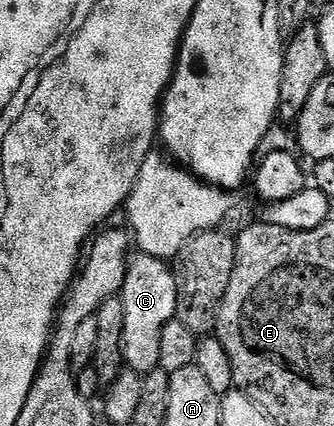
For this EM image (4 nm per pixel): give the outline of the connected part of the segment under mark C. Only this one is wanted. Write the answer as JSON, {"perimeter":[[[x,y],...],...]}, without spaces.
{"perimeter":[[[134,254],[129,259],[119,297],[123,301],[121,357],[128,370],[136,371],[143,377],[160,368],[159,337],[163,337],[165,326],[177,317],[177,290],[172,270],[153,256]]]}

